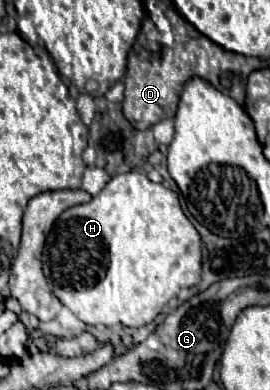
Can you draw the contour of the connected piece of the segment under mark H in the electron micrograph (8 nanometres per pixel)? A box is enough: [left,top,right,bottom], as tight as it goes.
[42,172,202,328]

